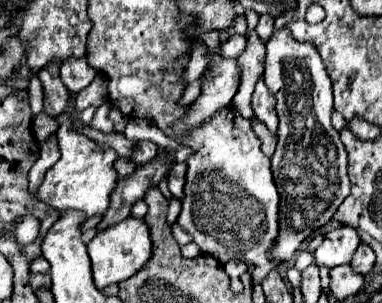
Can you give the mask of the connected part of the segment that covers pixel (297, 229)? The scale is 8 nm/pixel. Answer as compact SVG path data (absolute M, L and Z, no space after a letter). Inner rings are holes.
M286 26L274 30L272 38L266 42L264 82L278 100L276 112L280 118L272 172L282 202L280 236L272 248L272 256L280 262L288 262L300 244L332 218L342 200L350 194L350 180L340 132L330 122L334 110L332 80L314 44L294 40Z

